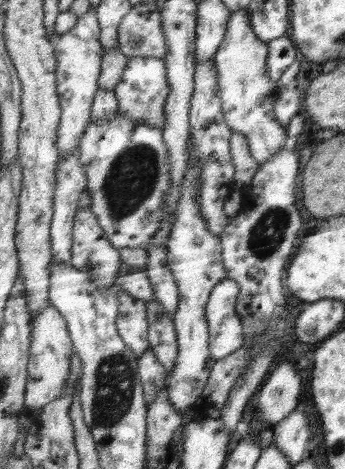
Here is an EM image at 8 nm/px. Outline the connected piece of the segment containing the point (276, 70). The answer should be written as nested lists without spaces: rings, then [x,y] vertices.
[[[281,36],[268,42],[267,73],[269,80],[278,84],[282,73],[295,61],[297,48],[292,39]]]

